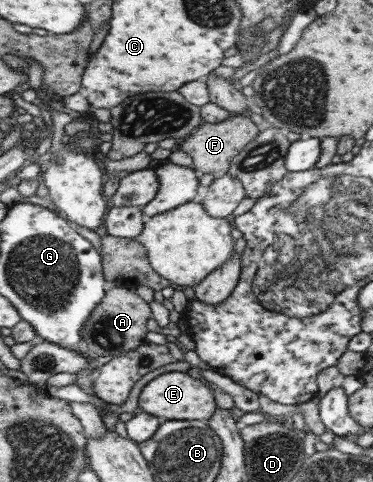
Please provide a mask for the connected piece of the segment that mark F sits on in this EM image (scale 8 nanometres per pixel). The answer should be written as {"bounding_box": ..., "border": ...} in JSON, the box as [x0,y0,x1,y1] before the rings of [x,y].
{"bounding_box":[176,114,259,173],"border":[[[231,114],[227,119],[216,123],[201,123],[190,135],[178,141],[176,148],[188,154],[196,173],[228,172],[232,158],[259,133],[248,114]]]}

